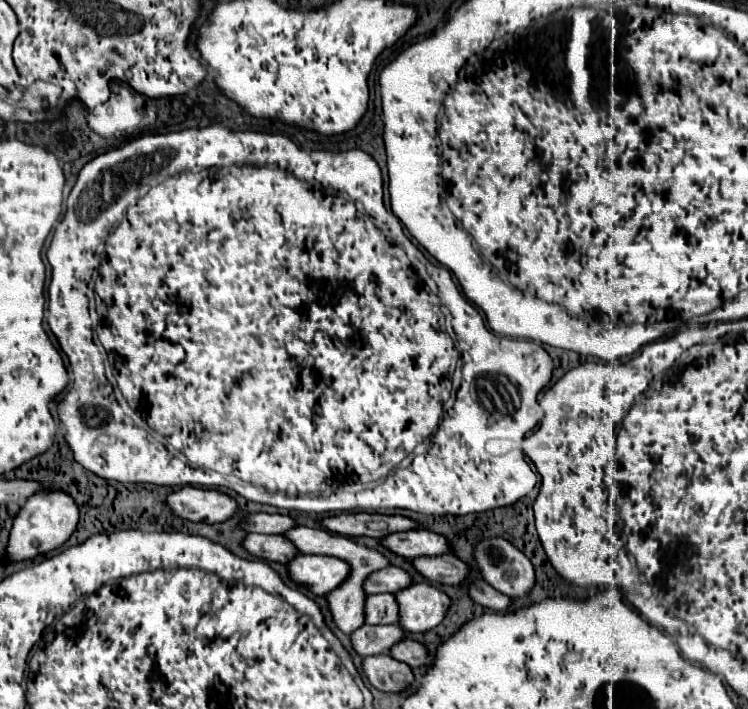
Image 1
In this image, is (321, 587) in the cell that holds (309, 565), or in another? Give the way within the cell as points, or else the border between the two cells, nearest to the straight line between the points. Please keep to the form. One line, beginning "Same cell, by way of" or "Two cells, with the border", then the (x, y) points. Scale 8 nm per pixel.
Same cell, by way of (312, 575), (321, 586)

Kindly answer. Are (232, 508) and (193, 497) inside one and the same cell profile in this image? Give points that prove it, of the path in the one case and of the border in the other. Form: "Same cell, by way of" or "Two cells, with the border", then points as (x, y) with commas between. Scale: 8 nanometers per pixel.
Same cell, by way of (211, 510)

